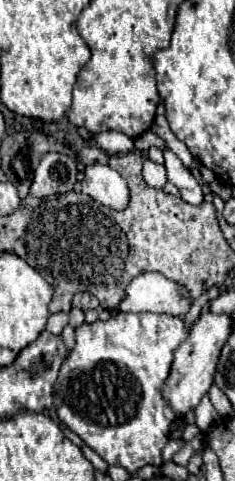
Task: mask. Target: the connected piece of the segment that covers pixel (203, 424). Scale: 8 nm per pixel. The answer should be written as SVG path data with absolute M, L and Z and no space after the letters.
M207 394L201 398L201 402L199 402L195 414L197 414L195 424L197 424L203 432L207 432L207 430L213 426L213 422L217 420L217 412L215 412L213 404L209 402L209 396L207 396Z

